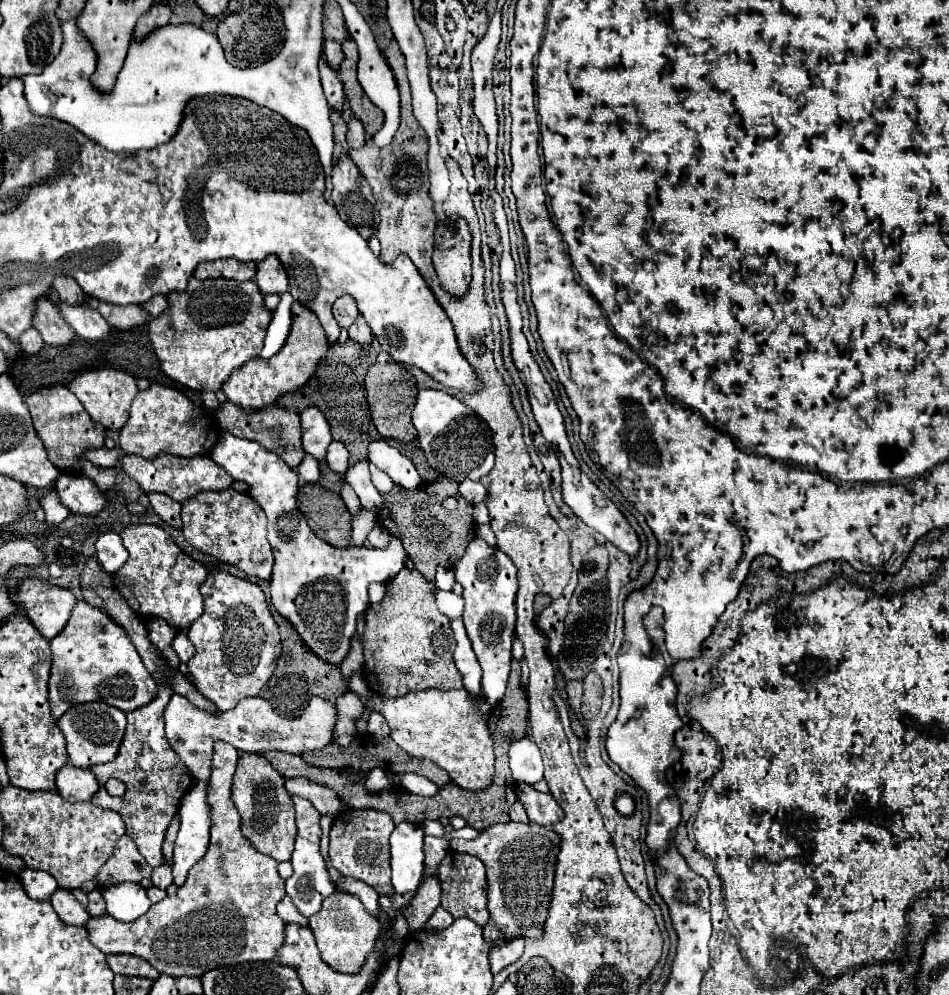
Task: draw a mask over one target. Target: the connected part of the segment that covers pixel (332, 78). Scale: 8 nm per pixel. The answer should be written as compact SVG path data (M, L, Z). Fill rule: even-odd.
M325 58L319 60L319 72L321 72L321 84L325 90L325 98L333 110L343 110L345 104L345 94L343 94L343 84L339 80L339 74L327 66Z

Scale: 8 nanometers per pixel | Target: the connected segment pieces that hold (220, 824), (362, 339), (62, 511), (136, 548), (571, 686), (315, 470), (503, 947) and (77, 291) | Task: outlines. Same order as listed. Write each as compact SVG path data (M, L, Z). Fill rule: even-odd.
M215 742L215 754L213 754L213 760L211 760L211 778L209 778L209 782L207 782L207 804L209 804L209 808L211 808L211 842L209 842L209 848L207 848L205 856L197 862L195 868L189 870L187 880L185 880L185 884L177 890L177 894L175 894L175 896L165 896L161 902L153 904L153 906L147 910L147 914L143 914L143 916L141 916L139 920L135 920L135 922L119 922L119 920L111 918L111 916L91 918L91 920L87 922L89 942L91 942L95 948L99 948L103 954L131 954L131 956L139 956L139 958L147 960L155 970L159 970L159 972L163 972L163 974L169 974L169 976L201 976L201 974L205 974L207 970L213 970L213 968L217 968L217 966L241 964L241 962L257 962L257 960L263 960L263 962L265 962L265 960L277 960L277 950L279 950L279 946L283 944L283 938L285 938L285 922L277 916L275 906L277 906L277 902L281 902L281 900L285 898L285 880L283 880L283 878L279 876L279 872L277 872L277 862L271 860L271 858L267 858L265 854L257 852L257 850L249 844L249 840L241 834L241 830L239 830L241 818L239 818L237 808L235 808L233 802L231 802L231 780L233 780L235 768L237 768L237 756L239 756L239 752L237 752L231 744L227 744L227 742Z
M361 314L357 318L357 322L351 324L349 338L355 340L355 342L359 342L359 344L369 344L371 342L371 328L369 328L369 324L365 322L365 318Z
M51 490L51 492L43 494L43 498L41 498L41 506L45 510L45 522L49 526L57 526L57 524L61 524L69 516L69 510L55 496L57 496L55 490Z
M129 524L119 534L129 550L129 560L113 578L115 588L127 598L129 606L141 616L165 618L175 630L191 626L203 612L199 586L203 578L207 578L207 568L187 556L171 536L155 524ZM129 578L137 578L137 582L125 584Z
M567 682L567 694L569 694L569 706L577 712L583 696L583 684L581 682Z
M309 454L303 458L303 462L297 468L299 476L303 482L317 482L319 480L319 464L315 458L311 458Z
M513 938L509 942L501 942L499 946L491 948L491 972L497 974L501 972L505 966L517 962L523 956L525 950L525 942L519 938Z
M55 278L53 290L57 292L61 302L67 302L67 304L81 304L81 302L85 302L83 288L73 278Z

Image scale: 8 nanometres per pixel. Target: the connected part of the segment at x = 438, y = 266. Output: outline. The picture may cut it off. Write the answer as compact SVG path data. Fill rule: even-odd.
M447 216L435 228L433 266L441 286L455 296L467 292L471 282L471 232L465 218Z

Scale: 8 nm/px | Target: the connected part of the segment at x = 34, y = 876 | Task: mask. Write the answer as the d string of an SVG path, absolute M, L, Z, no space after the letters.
M25 868L19 872L19 880L23 890L33 898L33 900L49 900L51 894L57 890L55 878L51 874L41 872L41 870L31 870Z

